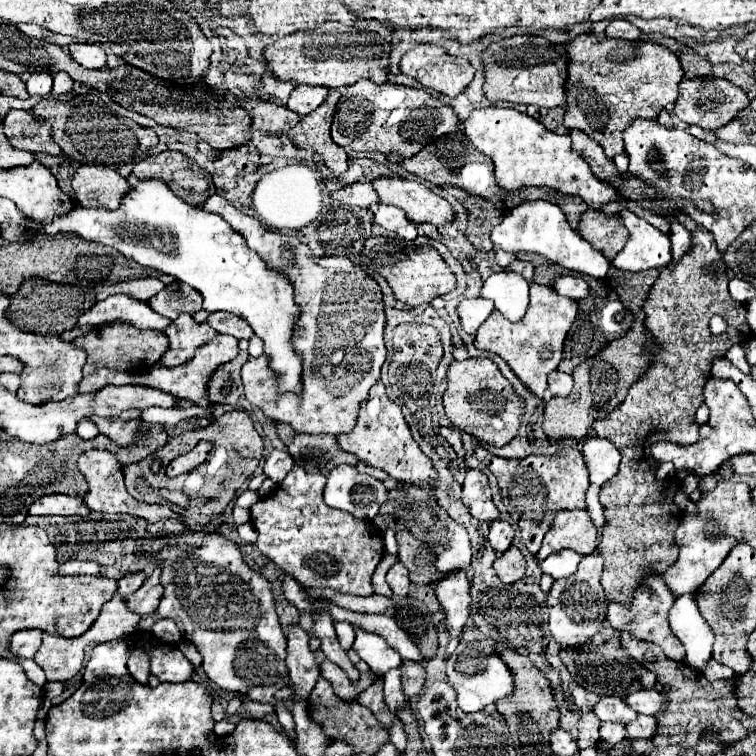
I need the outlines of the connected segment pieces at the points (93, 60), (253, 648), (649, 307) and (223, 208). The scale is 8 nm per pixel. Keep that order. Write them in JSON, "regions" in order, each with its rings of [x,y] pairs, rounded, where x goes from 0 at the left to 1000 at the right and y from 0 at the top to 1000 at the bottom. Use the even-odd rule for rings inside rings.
{"regions":[[[[99,56],[99,58],[91,58],[91,71],[97,74],[99,82],[104,82],[112,90],[136,90],[142,82],[142,71],[131,58]]],[[[274,706],[266,725],[231,725],[221,722],[210,730],[210,741],[216,743],[216,759],[213,772],[218,775],[218,788],[210,799],[208,812],[189,815],[184,833],[194,836],[200,833],[200,825],[210,817],[226,817],[237,828],[237,836],[242,844],[263,860],[269,868],[269,886],[276,894],[279,902],[284,902],[298,915],[313,915],[321,921],[329,921],[332,926],[343,929],[358,929],[364,931],[364,915],[372,913],[380,905],[380,881],[377,881],[377,854],[380,844],[369,828],[361,783],[356,770],[335,757],[319,738],[319,728],[313,720],[300,714],[292,706]]],[[[755,172],[755,183],[758,196],[771,204],[790,235],[819,249],[829,265],[843,267],[848,275],[903,294],[903,299],[914,304],[914,320],[919,320],[919,325],[914,325],[914,336],[906,336],[898,344],[898,352],[874,357],[851,402],[853,437],[872,458],[869,468],[858,476],[856,492],[835,511],[829,526],[808,550],[782,561],[784,574],[808,582],[824,603],[816,630],[806,635],[792,651],[792,661],[803,685],[803,696],[790,714],[790,730],[800,738],[795,772],[803,796],[835,799],[835,786],[858,765],[858,759],[877,759],[898,733],[898,722],[893,720],[893,701],[901,688],[901,675],[893,669],[890,656],[901,640],[869,635],[866,622],[872,611],[864,608],[858,590],[874,582],[896,585],[901,590],[925,582],[925,563],[917,558],[917,553],[919,542],[930,534],[933,503],[940,500],[940,484],[946,474],[956,474],[970,455],[983,455],[991,447],[991,431],[985,423],[988,410],[985,402],[967,397],[962,384],[962,362],[935,362],[935,347],[956,347],[938,304],[903,283],[893,267],[880,265],[872,251],[848,235],[832,228],[821,230],[811,212],[803,212],[800,201],[784,183],[766,172]],[[946,415],[956,418],[962,426],[962,437],[951,444],[938,439],[938,423]]],[[[290,257],[271,265],[274,280],[292,283],[358,354],[369,354],[390,378],[390,399],[401,407],[390,431],[388,458],[401,468],[401,521],[366,521],[366,497],[356,489],[353,471],[329,474],[319,497],[324,524],[358,556],[385,561],[406,574],[462,574],[472,558],[475,534],[488,524],[491,511],[501,505],[501,492],[512,463],[507,455],[509,413],[504,381],[459,341],[419,341],[390,310],[351,304],[343,291],[321,283]]]]}

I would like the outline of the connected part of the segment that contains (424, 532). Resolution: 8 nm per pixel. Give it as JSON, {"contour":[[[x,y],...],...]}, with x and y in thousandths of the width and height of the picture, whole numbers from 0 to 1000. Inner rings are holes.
{"contour":[[[530,640],[530,646],[525,648],[515,648],[515,661],[507,667],[507,675],[501,675],[501,680],[517,680],[522,685],[522,690],[536,683],[541,690],[546,690],[546,706],[554,712],[565,712],[565,720],[573,725],[575,730],[575,751],[578,751],[578,765],[575,770],[581,770],[581,765],[602,757],[602,754],[615,754],[620,762],[626,762],[626,751],[623,751],[623,720],[620,720],[620,706],[618,701],[602,690],[573,659],[573,653],[562,646],[552,648],[541,648],[538,640]]]}

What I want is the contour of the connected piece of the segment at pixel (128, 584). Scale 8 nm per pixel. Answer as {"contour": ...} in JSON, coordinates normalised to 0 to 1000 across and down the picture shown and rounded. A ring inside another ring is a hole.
{"contour":[[[181,757],[181,759],[171,759],[171,762],[165,762],[165,765],[160,765],[155,772],[155,783],[163,788],[163,791],[168,791],[171,786],[176,786],[179,780],[184,780],[184,775],[192,770],[192,759],[189,757]]]}

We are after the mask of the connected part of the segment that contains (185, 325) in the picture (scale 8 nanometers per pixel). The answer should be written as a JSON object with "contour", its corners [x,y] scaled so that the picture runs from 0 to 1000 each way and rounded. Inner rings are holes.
{"contour":[[[239,415],[231,426],[226,426],[226,431],[221,431],[218,442],[224,447],[224,463],[212,478],[214,484],[228,487],[255,474],[258,463],[276,452],[287,439],[276,429],[253,426],[250,415]]]}

